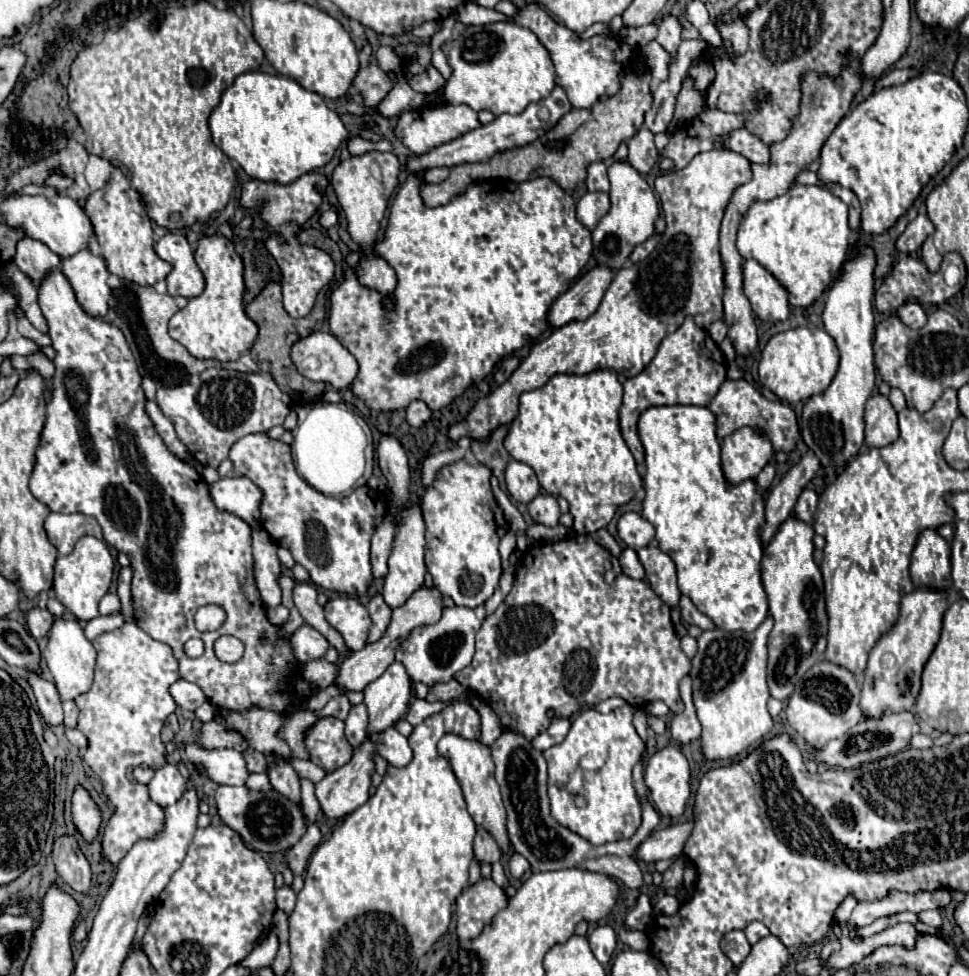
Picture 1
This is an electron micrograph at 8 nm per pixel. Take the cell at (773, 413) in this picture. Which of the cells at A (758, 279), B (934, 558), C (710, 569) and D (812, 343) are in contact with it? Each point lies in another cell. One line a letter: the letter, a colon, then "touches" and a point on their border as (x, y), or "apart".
A: apart
B: apart
C: touches (715, 423)
D: touches (785, 402)

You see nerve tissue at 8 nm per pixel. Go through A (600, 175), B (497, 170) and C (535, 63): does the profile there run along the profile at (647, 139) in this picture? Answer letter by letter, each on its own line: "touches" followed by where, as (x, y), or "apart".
A: apart
B: touches (635, 133)
C: apart

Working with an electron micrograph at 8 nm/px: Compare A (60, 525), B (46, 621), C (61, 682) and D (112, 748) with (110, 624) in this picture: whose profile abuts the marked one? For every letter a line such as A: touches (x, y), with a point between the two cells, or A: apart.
A: apart
B: apart
C: touches (84, 636)
D: touches (107, 631)

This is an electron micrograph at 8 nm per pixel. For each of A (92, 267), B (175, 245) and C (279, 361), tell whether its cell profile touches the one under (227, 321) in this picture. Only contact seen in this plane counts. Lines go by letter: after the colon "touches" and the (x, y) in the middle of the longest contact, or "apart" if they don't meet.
A: apart
B: touches (201, 272)
C: touches (253, 322)

